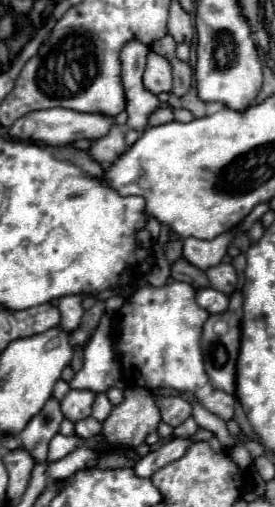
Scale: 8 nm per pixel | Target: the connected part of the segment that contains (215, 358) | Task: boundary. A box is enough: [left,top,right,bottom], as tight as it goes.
[202,293,242,393]

